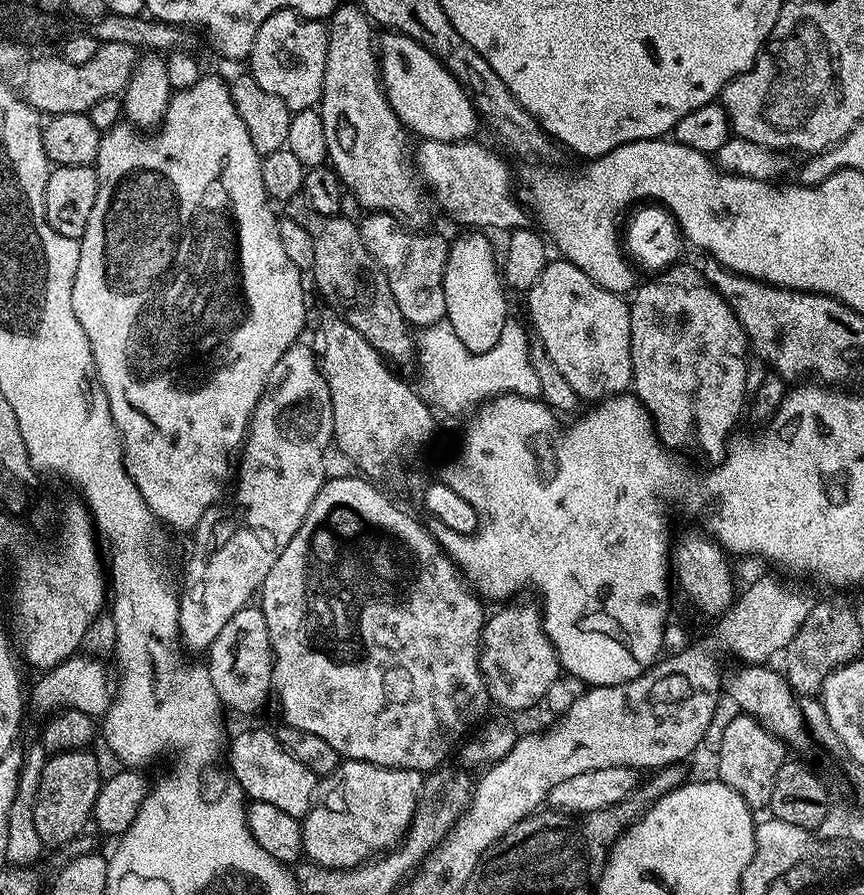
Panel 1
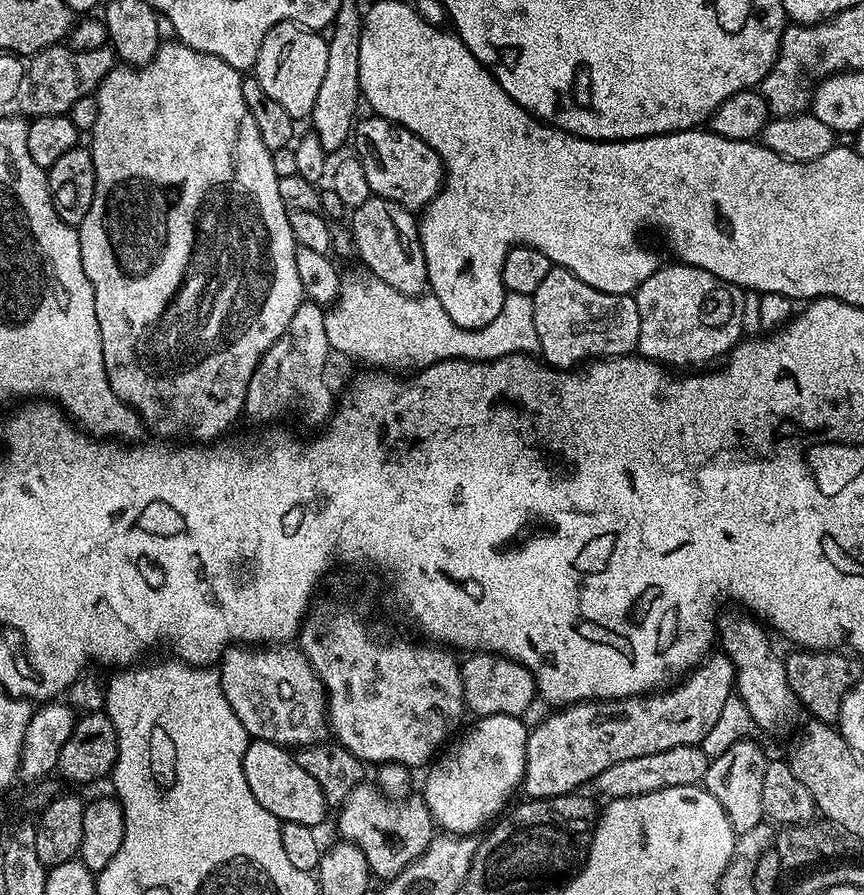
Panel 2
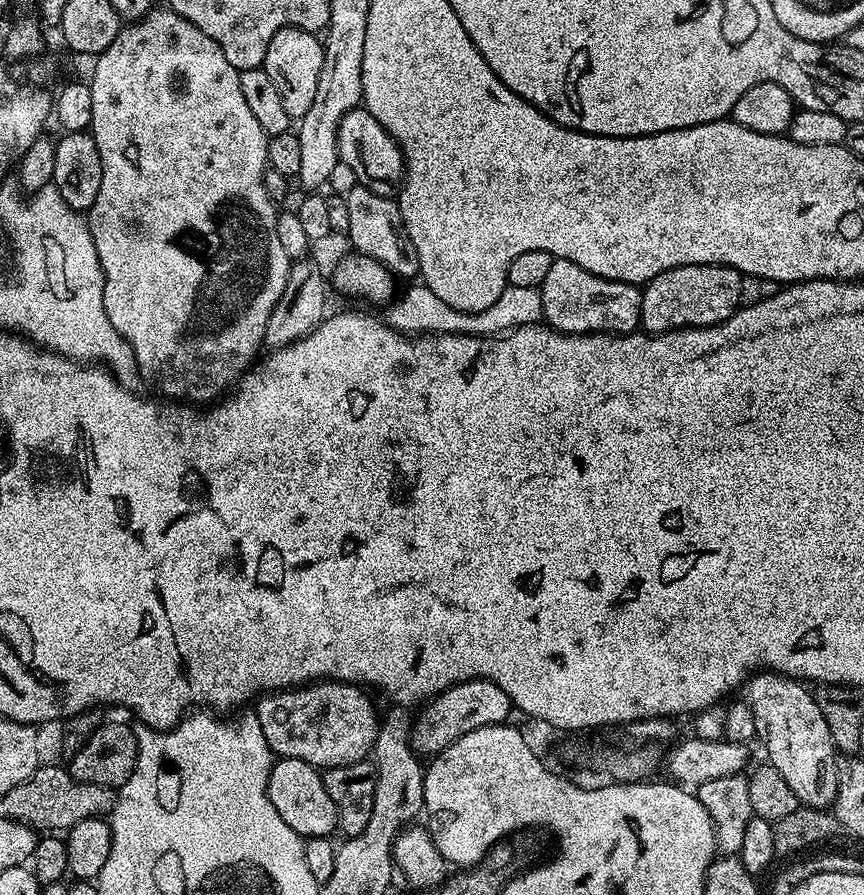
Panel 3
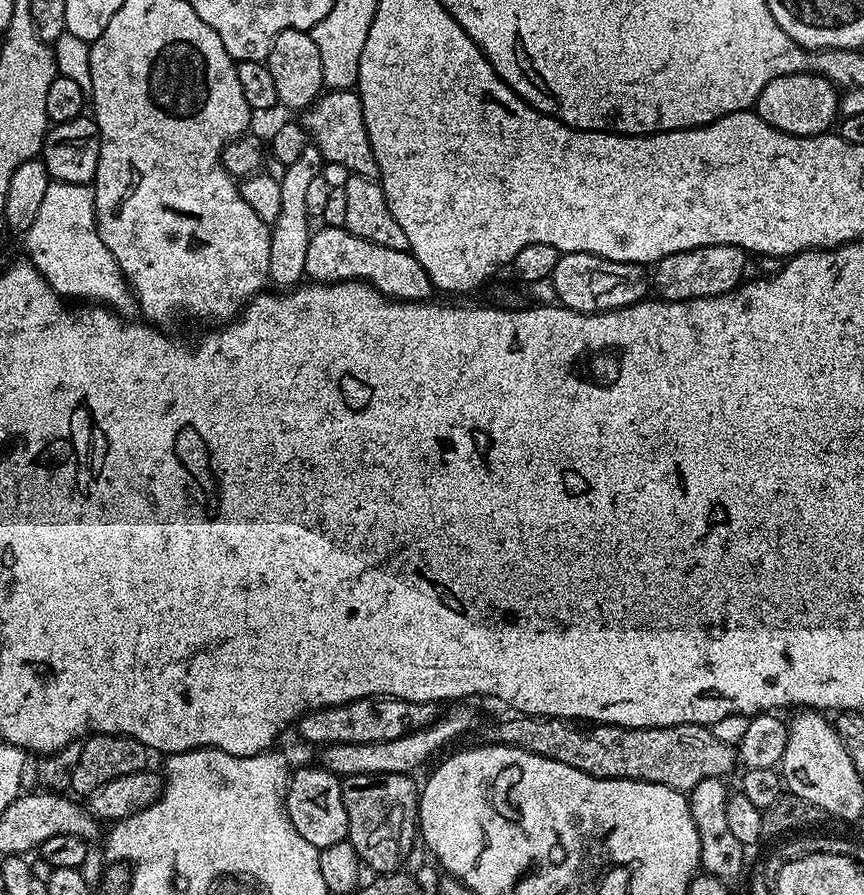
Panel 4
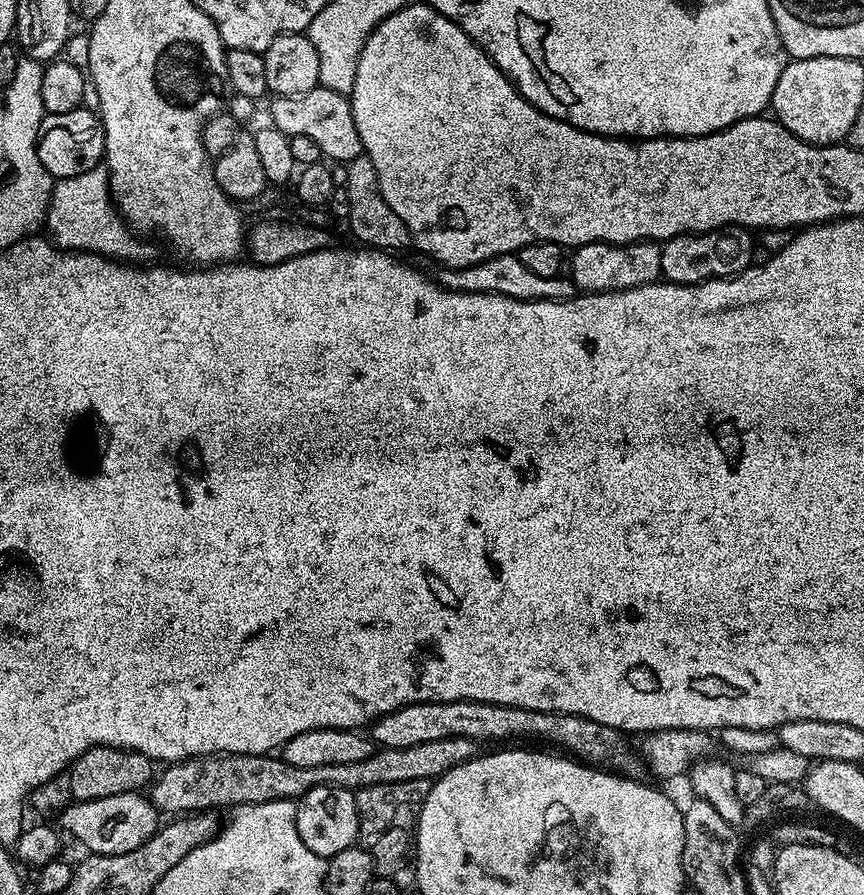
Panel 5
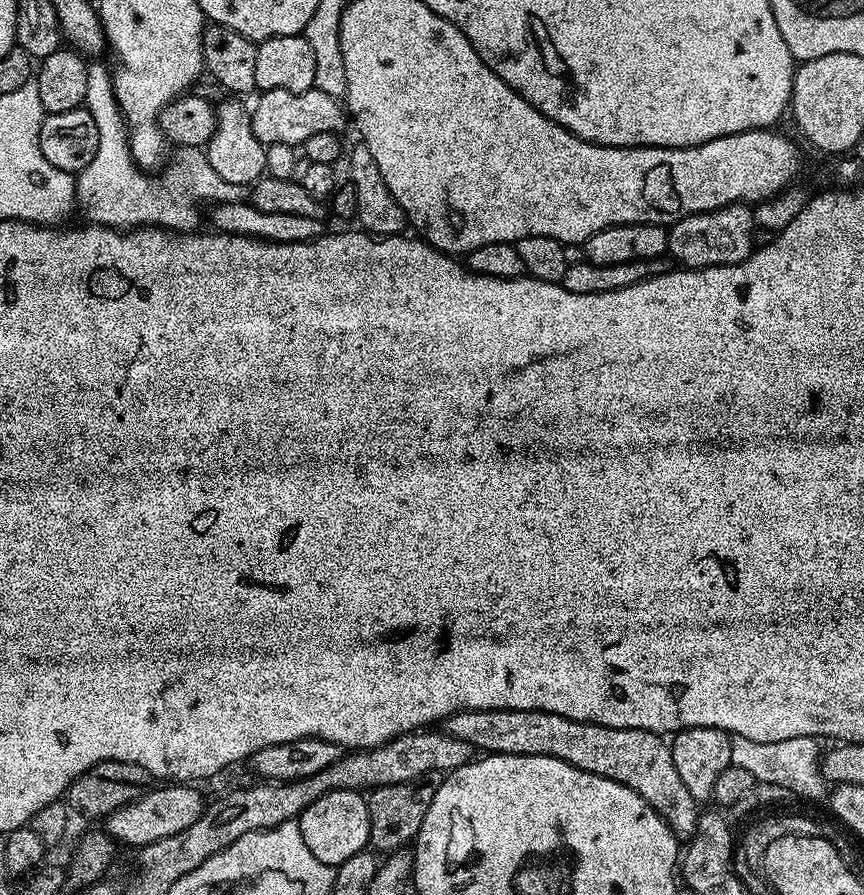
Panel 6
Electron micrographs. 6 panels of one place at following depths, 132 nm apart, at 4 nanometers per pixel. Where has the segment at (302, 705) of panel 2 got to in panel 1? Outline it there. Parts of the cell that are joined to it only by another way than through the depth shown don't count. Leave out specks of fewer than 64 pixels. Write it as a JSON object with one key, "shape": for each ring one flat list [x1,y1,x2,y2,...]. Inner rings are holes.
{"shape":[[249,606,238,610,238,614,234,614,234,618,230,618,230,622,226,622,226,626,222,626,218,638,214,638,214,642,208,647,206,653,210,682,218,694,221,705,225,709,233,708,236,712,258,711,267,700,270,700,273,659,272,643,268,641,268,631,266,630,266,618,260,607]]}

